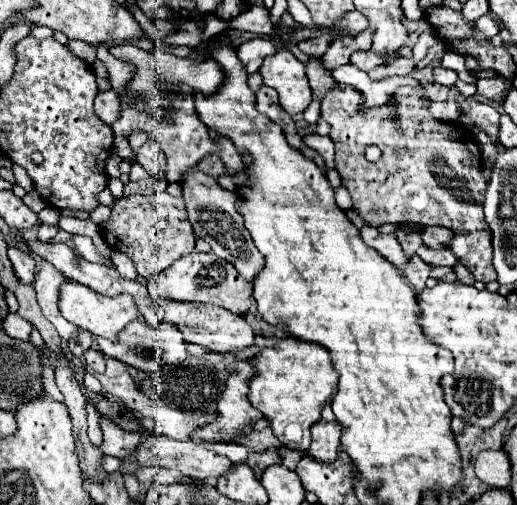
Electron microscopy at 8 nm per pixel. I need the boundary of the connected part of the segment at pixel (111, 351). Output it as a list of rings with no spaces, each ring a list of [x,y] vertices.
[[[134,320],[118,334],[116,342],[110,342],[106,338],[96,338],[96,344],[98,344],[98,350],[106,358],[120,360],[120,362],[124,362],[128,366],[134,366],[134,368],[146,370],[146,372],[156,370],[162,364],[176,364],[176,362],[180,362],[180,360],[184,360],[188,356],[184,336],[172,324],[162,324],[158,328],[152,328],[148,324],[140,324],[138,320]]]

